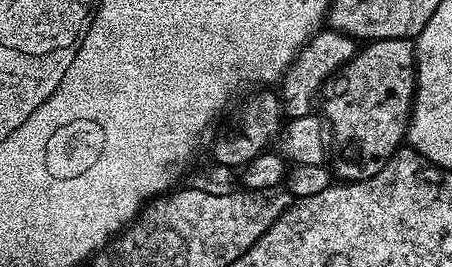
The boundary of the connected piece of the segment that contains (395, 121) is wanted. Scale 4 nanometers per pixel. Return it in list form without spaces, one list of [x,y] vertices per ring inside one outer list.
[[[409,39],[371,40],[359,47],[344,67],[330,77],[324,88],[324,115],[331,124],[338,161],[332,172],[339,181],[367,180],[403,147],[414,105],[414,44]]]

